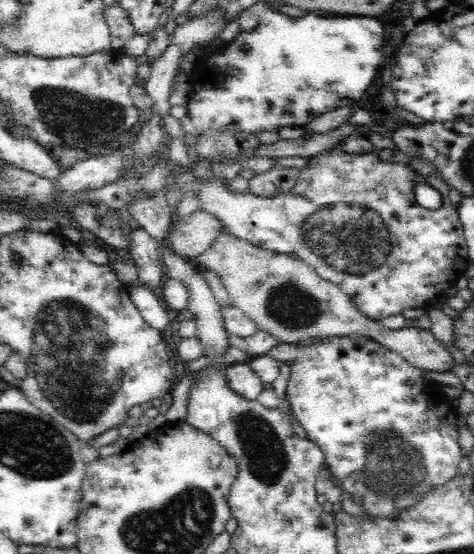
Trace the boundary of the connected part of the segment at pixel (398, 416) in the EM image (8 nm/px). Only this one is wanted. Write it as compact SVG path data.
M358 334L327 337L308 345L278 343L266 355L290 364L287 398L310 441L325 455L335 483L350 492L369 515L390 519L403 508L414 507L428 491L458 475L457 405L445 396L444 386L425 377L426 371L407 363L395 351Z

